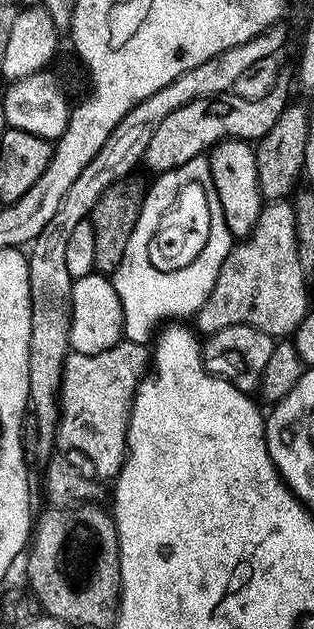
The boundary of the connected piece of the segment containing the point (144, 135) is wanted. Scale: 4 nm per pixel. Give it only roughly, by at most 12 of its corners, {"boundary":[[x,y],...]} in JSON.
{"boundary":[[278,22],[139,102],[29,244],[28,403],[54,451],[77,224],[142,163],[155,126],[228,93],[287,40]]}

